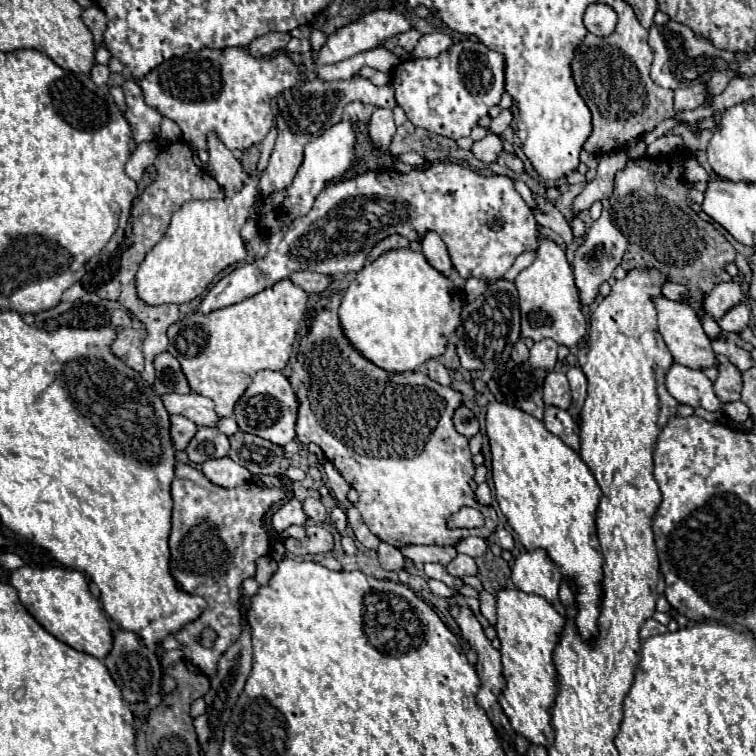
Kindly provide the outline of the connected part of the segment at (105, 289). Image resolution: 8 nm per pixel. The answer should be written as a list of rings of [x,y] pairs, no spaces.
[[[112,279],[110,283],[106,283],[106,285],[102,285],[102,287],[98,289],[98,295],[100,295],[102,299],[116,301],[116,299],[120,297],[120,283],[118,283],[116,279]]]

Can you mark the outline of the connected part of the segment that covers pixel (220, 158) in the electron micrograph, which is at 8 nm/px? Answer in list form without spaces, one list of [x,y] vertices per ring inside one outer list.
[[[216,133],[208,135],[208,171],[212,177],[224,187],[238,191],[246,179],[240,161],[232,155],[232,151],[220,141]]]

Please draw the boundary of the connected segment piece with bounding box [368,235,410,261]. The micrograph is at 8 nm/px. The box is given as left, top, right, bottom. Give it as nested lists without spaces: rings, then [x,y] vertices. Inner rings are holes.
[[[390,235],[390,237],[386,237],[386,239],[382,239],[372,251],[370,251],[370,255],[368,255],[368,261],[374,261],[376,257],[380,257],[384,251],[388,251],[388,249],[394,249],[394,247],[408,247],[408,239],[406,237],[402,237],[402,235]]]

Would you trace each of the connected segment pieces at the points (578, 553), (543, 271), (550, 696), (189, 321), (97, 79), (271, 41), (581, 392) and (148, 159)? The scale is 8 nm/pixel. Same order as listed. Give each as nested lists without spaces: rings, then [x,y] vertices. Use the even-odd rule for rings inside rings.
[[[490,401],[486,411],[486,435],[492,453],[492,481],[500,511],[508,525],[518,533],[526,549],[544,547],[562,575],[572,577],[576,585],[576,627],[582,639],[596,635],[600,607],[602,551],[596,537],[596,509],[602,491],[576,451],[552,435],[542,421],[526,411]]]
[[[544,235],[540,239],[542,241],[536,249],[534,263],[524,271],[520,271],[518,277],[514,279],[514,285],[518,289],[518,301],[520,301],[522,337],[530,337],[534,341],[550,337],[558,345],[574,347],[586,335],[586,321],[580,311],[580,297],[574,285],[572,267],[566,259],[564,249],[556,241]]]
[[[500,589],[496,595],[496,613],[498,621],[494,629],[502,645],[502,675],[506,679],[506,687],[500,691],[498,701],[516,733],[536,745],[548,747],[554,737],[548,709],[556,695],[552,651],[562,631],[564,617],[544,597],[520,589]]]
[[[284,279],[284,281],[274,283],[272,287],[256,293],[254,297],[248,297],[248,299],[236,303],[236,305],[212,311],[208,315],[190,313],[190,315],[182,317],[180,321],[176,321],[174,325],[170,325],[168,353],[180,361],[182,373],[186,375],[190,389],[198,395],[210,397],[216,405],[218,417],[230,417],[234,413],[236,401],[242,397],[242,393],[250,385],[252,373],[256,373],[260,369],[282,371],[286,367],[290,353],[292,353],[294,335],[296,335],[300,321],[304,317],[304,311],[306,311],[306,301],[308,301],[308,295],[300,287],[292,285],[292,281]]]
[[[96,63],[96,65],[92,67],[92,71],[90,71],[90,77],[92,77],[92,81],[94,81],[96,85],[106,85],[108,75],[110,75],[108,67],[106,67],[106,65],[98,65],[98,63]]]
[[[266,33],[248,45],[248,53],[256,59],[266,57],[280,51],[288,41],[290,41],[290,33]]]
[[[574,365],[566,371],[566,377],[568,377],[570,389],[572,389],[572,405],[570,405],[568,413],[574,419],[578,419],[578,413],[580,413],[580,409],[584,405],[584,399],[586,399],[586,375],[582,373],[582,369],[578,365]]]
[[[152,143],[136,145],[132,155],[130,155],[130,161],[126,163],[126,175],[130,179],[134,179],[134,181],[140,181],[144,169],[154,163],[156,155],[158,155],[158,147],[156,145],[152,145]]]

